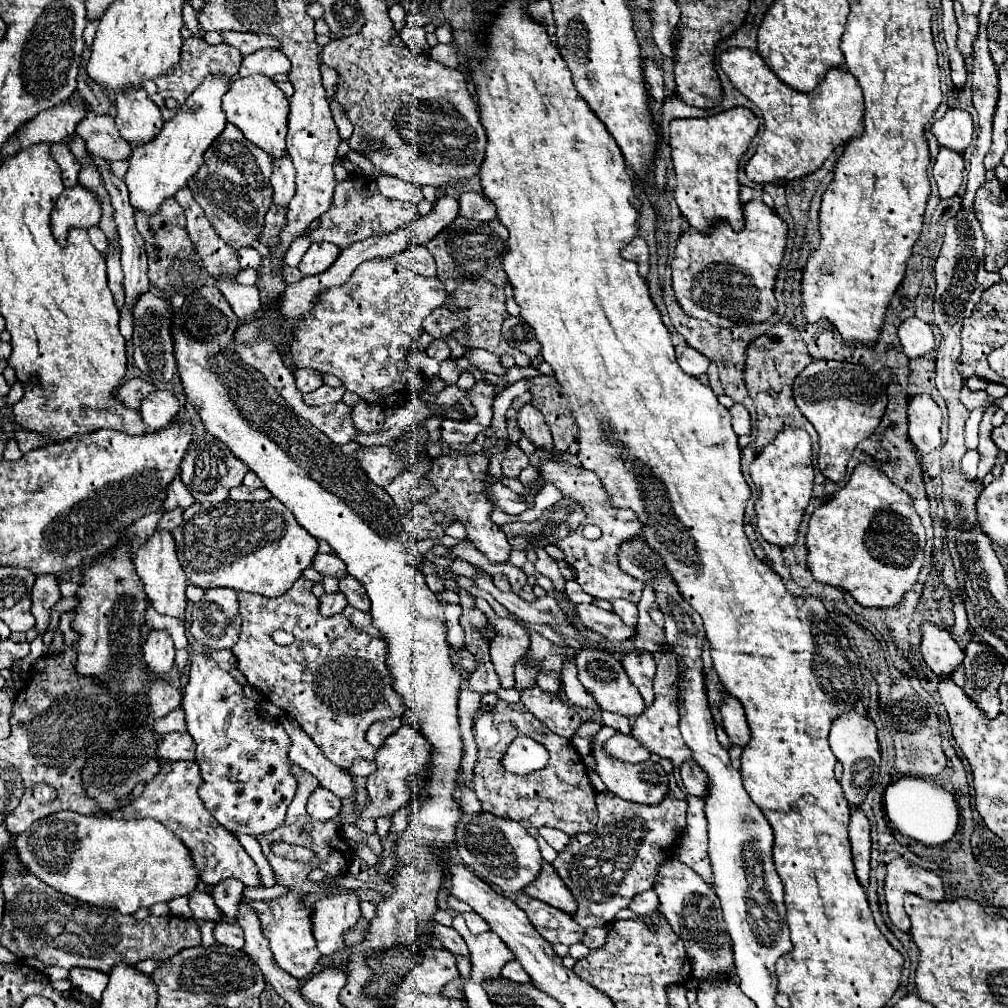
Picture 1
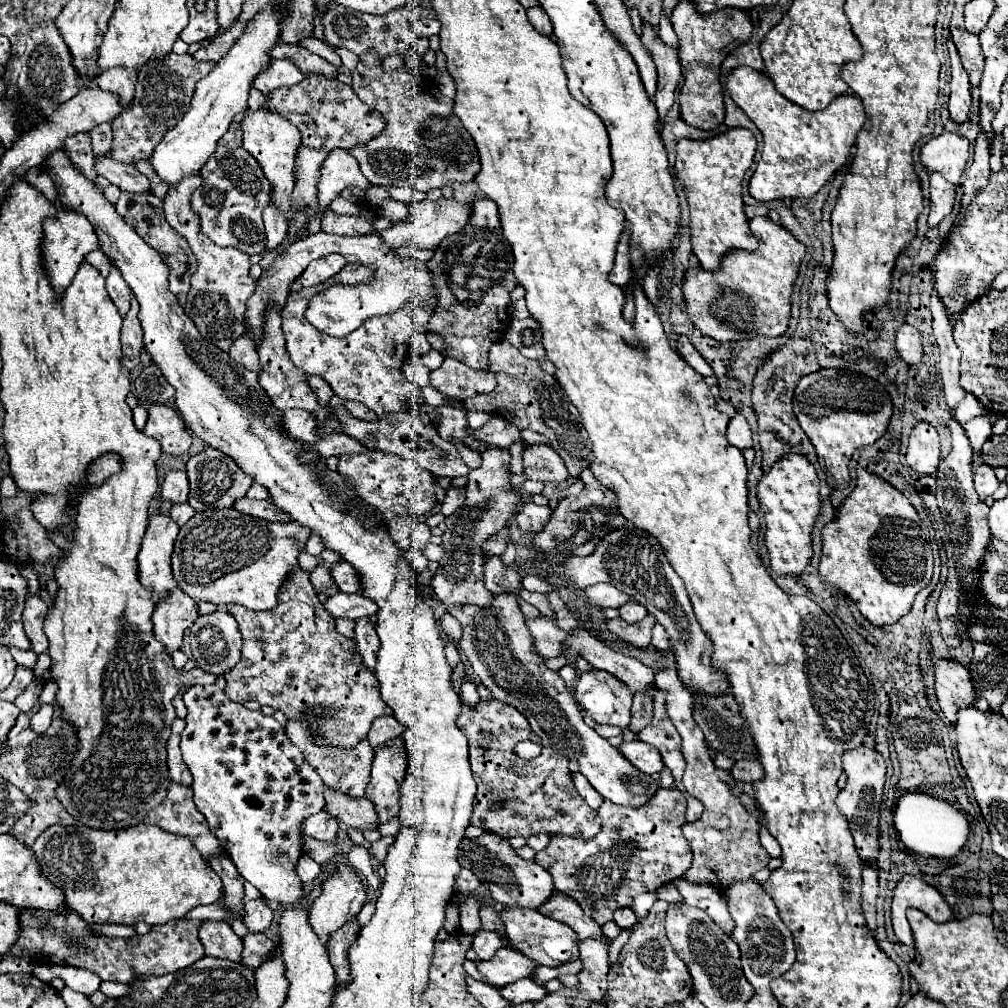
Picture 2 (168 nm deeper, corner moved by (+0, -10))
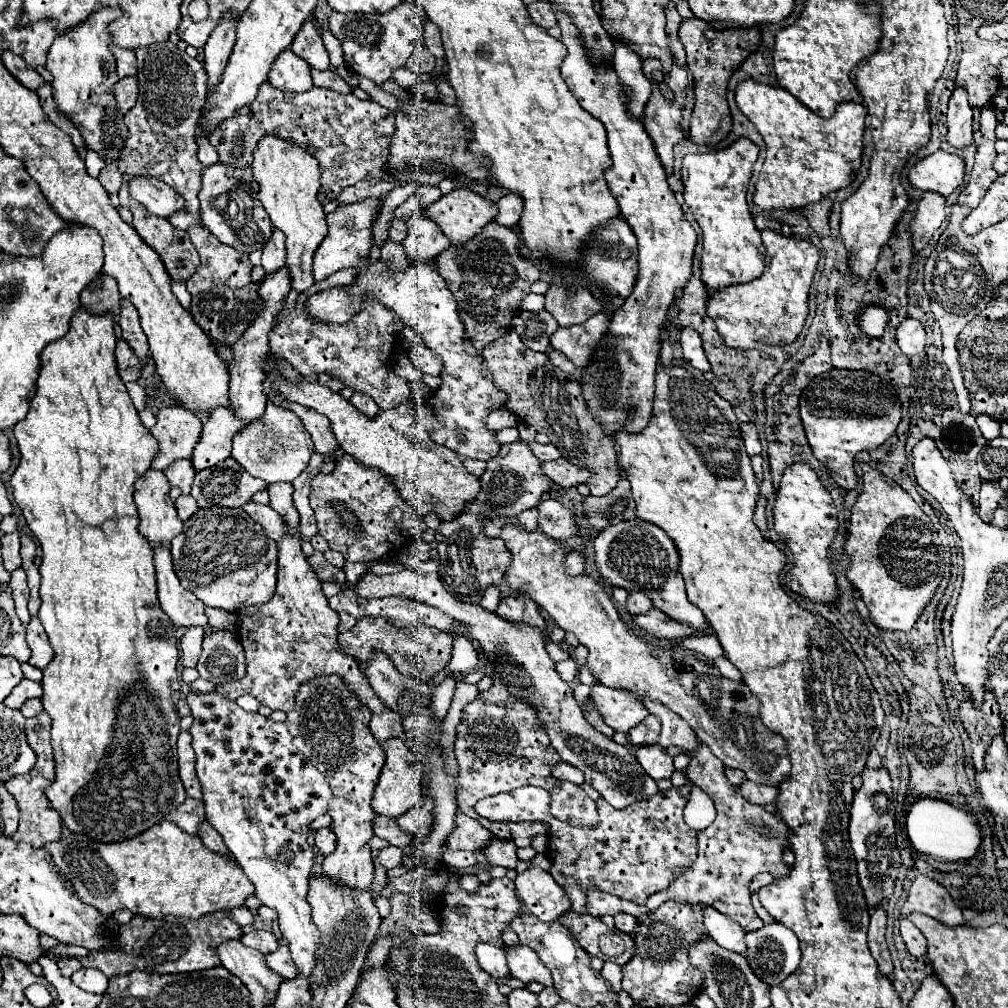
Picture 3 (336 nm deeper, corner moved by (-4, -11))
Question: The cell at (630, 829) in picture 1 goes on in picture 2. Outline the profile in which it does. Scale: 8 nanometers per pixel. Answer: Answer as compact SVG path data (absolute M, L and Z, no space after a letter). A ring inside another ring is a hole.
M659 788L657 794L649 800L649 804L641 808L621 808L609 800L603 800L599 808L599 816L603 820L601 832L591 840L577 840L571 836L551 834L551 842L545 850L537 852L535 862L541 864L551 876L557 892L571 896L583 912L587 910L591 918L603 926L613 920L613 912L623 906L631 906L633 898L645 892L653 892L659 886L673 882L675 878L683 876L691 866L691 848L681 834L681 826L685 824L685 796L673 788Z

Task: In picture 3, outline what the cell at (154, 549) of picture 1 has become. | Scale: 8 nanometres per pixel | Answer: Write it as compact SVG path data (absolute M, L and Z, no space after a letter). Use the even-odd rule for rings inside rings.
M149 469L145 477L135 483L135 503L141 517L139 531L153 547L171 543L171 539L181 533L183 523L169 497L169 481L163 471Z

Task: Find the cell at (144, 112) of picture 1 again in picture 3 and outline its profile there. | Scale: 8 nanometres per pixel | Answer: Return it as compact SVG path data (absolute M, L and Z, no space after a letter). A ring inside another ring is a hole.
M111 43L111 51L117 59L117 75L119 77L127 77L127 75L137 75L137 57L135 51L131 49L121 49L115 43Z

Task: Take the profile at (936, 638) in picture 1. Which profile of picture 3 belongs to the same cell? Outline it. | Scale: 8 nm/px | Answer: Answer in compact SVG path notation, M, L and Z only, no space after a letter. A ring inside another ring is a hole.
M987 689L983 709L973 709L973 701L965 699L961 705L961 723L965 725L971 739L971 757L977 771L985 769L985 753L993 741L993 737L1003 735L1003 717L999 713L999 705L995 695Z

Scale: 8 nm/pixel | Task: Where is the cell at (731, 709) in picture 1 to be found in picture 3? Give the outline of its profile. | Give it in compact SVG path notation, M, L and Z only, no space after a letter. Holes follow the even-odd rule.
M745 781L741 785L741 795L753 803L753 805L767 805L767 803L775 803L777 799L777 789L767 787L767 785L753 785L751 781Z

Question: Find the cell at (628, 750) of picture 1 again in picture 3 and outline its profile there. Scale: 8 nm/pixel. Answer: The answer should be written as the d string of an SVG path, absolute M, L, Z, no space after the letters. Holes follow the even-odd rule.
M661 745L639 747L639 749L635 749L635 757L641 763L641 767L647 771L647 775L653 777L655 781L671 779L673 771L675 771L673 757Z

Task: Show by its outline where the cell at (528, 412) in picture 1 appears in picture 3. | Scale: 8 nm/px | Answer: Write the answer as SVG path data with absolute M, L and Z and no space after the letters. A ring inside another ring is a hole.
M555 459L555 461L547 461L543 463L543 473L549 475L549 479L553 479L557 485L561 487L577 487L587 483L589 479L589 469L577 467L573 463L569 463L567 459Z

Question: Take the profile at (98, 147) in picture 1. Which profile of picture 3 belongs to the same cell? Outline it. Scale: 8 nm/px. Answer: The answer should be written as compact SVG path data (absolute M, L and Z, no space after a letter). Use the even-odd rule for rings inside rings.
M133 177L129 179L129 191L153 215L159 215L163 219L171 217L177 211L185 211L185 199L163 181L151 177Z

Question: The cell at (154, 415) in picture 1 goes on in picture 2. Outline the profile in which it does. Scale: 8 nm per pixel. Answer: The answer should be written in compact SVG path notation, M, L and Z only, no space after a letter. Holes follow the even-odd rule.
M153 404L149 408L149 418L143 432L159 440L163 450L173 456L187 452L191 446L191 434L185 422L181 420L175 408L165 406L165 404Z

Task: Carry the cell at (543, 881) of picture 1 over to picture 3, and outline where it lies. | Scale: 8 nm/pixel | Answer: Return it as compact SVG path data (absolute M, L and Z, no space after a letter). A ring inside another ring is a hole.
M569 911L565 913L565 917L561 917L559 923L571 931L577 943L591 957L615 961L623 967L635 953L635 941L631 935L621 933L615 927L607 927L601 919L595 919L591 915L579 915Z

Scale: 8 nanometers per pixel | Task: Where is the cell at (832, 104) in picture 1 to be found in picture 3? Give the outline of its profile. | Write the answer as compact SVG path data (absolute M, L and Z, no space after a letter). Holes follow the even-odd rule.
M751 79L739 83L735 101L767 145L767 157L753 193L753 203L761 209L801 209L821 201L831 191L847 187L855 179L863 155L867 117L867 109L863 105L841 103L831 119L823 119L801 105L801 101L797 101L789 91L761 85Z

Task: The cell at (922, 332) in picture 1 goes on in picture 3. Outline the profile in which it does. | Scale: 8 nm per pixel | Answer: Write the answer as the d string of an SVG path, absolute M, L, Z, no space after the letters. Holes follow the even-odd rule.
M905 317L897 325L897 343L907 357L913 357L925 347L925 327L921 321Z

